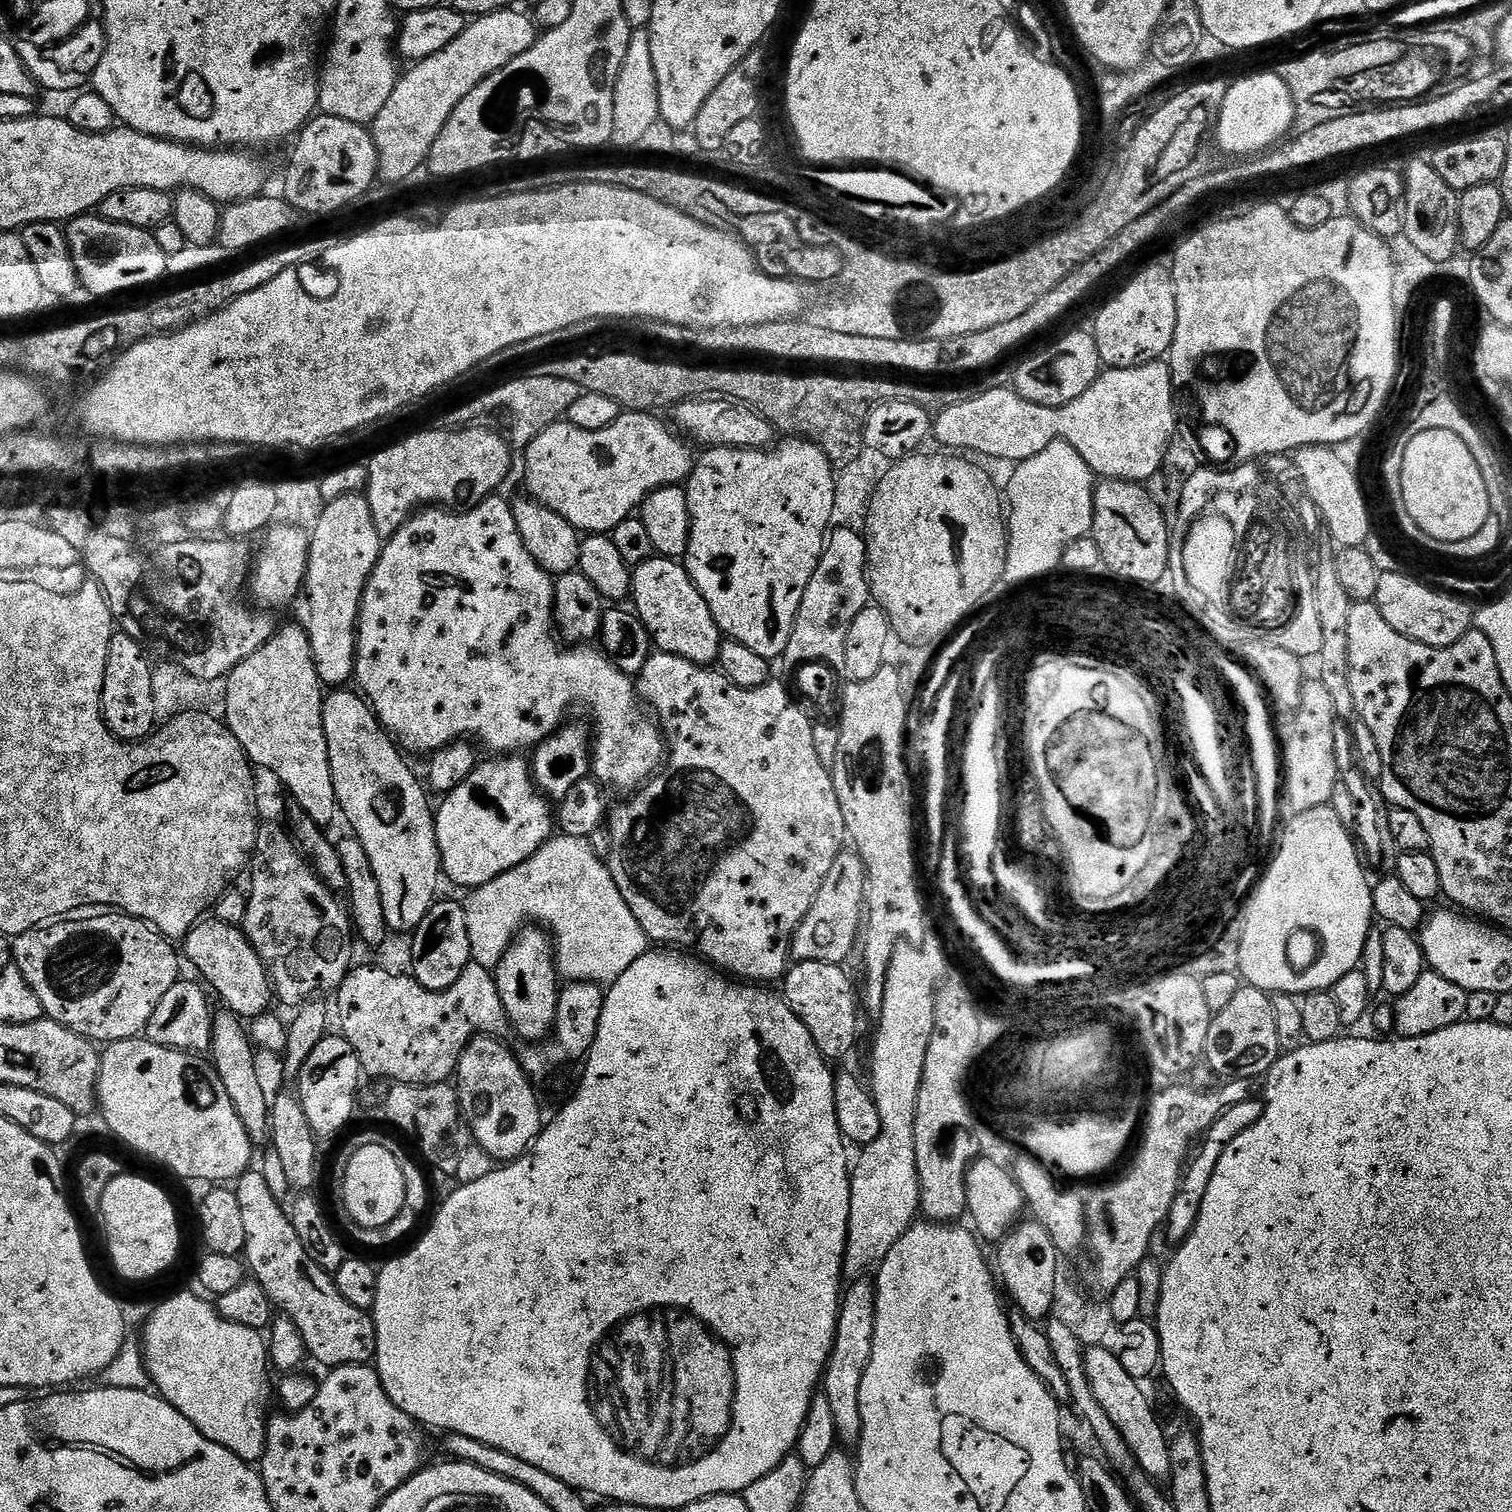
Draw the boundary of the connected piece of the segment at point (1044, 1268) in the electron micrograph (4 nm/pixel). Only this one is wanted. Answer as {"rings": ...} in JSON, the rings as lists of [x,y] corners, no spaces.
{"rings":[[[1028,1218],[1004,1233],[997,1248],[1000,1249],[996,1252],[996,1260],[994,1256],[994,1268],[1007,1299],[1016,1303],[1015,1311],[1037,1322],[1047,1321],[1053,1315],[1054,1272],[1058,1255],[1050,1234],[1038,1221]]]}

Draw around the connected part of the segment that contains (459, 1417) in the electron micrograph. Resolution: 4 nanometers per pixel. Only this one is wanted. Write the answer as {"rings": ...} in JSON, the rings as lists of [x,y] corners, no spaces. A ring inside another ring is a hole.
{"rings":[[[649,950],[644,953],[622,978],[618,978],[607,989],[602,1006],[602,1018],[598,1022],[596,1037],[586,1059],[583,1061],[584,1073],[580,1076],[580,1085],[576,1093],[560,1108],[560,1113],[552,1121],[543,1125],[531,1148],[516,1160],[503,1166],[493,1167],[486,1178],[478,1178],[469,1184],[461,1184],[448,1196],[448,1201],[436,1212],[428,1233],[409,1250],[405,1256],[389,1262],[379,1269],[378,1302],[374,1302],[371,1317],[376,1324],[376,1355],[374,1367],[380,1376],[386,1394],[406,1414],[416,1419],[416,1423],[437,1428],[440,1434],[453,1432],[466,1434],[474,1442],[486,1442],[494,1450],[506,1450],[522,1462],[531,1462],[545,1474],[566,1482],[566,1486],[575,1488],[589,1497],[601,1496],[604,1502],[646,1506],[656,1508],[676,1508],[683,1510],[694,1502],[707,1496],[730,1496],[742,1494],[758,1478],[766,1478],[786,1457],[793,1455],[800,1431],[806,1422],[806,1414],[812,1405],[812,1399],[818,1394],[822,1384],[824,1368],[834,1346],[836,1327],[840,1317],[842,1284],[845,1279],[844,1255],[848,1241],[848,1223],[850,1222],[850,1171],[849,1149],[838,1126],[838,1114],[834,1110],[834,1086],[836,1076],[831,1072],[829,1061],[814,1046],[810,1030],[790,1010],[783,995],[767,992],[767,987],[757,986],[752,982],[737,982],[729,978],[721,969],[689,954],[684,950]]]}

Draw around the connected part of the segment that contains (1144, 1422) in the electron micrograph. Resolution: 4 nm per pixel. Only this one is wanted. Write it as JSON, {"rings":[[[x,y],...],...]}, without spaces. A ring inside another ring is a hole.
{"rings":[[[1084,1348],[1086,1377],[1099,1405],[1106,1410],[1107,1417],[1114,1422],[1126,1446],[1136,1457],[1140,1470],[1155,1482],[1164,1482],[1170,1476],[1169,1437],[1164,1437],[1164,1428],[1158,1417],[1152,1413],[1152,1404],[1143,1392],[1141,1381],[1126,1374],[1119,1355],[1110,1350],[1100,1348]]]}

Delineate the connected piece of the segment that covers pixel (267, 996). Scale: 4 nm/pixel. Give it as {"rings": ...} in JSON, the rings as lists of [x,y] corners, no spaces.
{"rings":[[[204,918],[188,931],[182,944],[186,960],[188,955],[189,962],[200,971],[199,979],[211,989],[214,996],[216,991],[215,999],[220,999],[227,1011],[239,1018],[255,1018],[269,1011],[268,1003],[274,1000],[272,982],[258,950],[254,950],[243,927],[215,918]]]}

